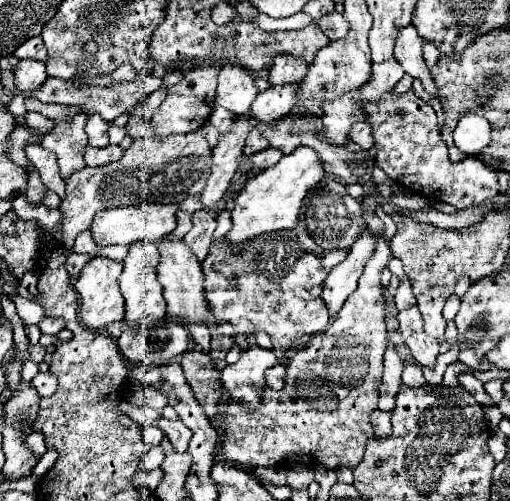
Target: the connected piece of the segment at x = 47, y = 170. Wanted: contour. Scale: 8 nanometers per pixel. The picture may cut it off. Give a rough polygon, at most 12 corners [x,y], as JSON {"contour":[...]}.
{"contour":[[28,144],[26,156],[44,186],[62,198],[64,180],[56,154]]}

